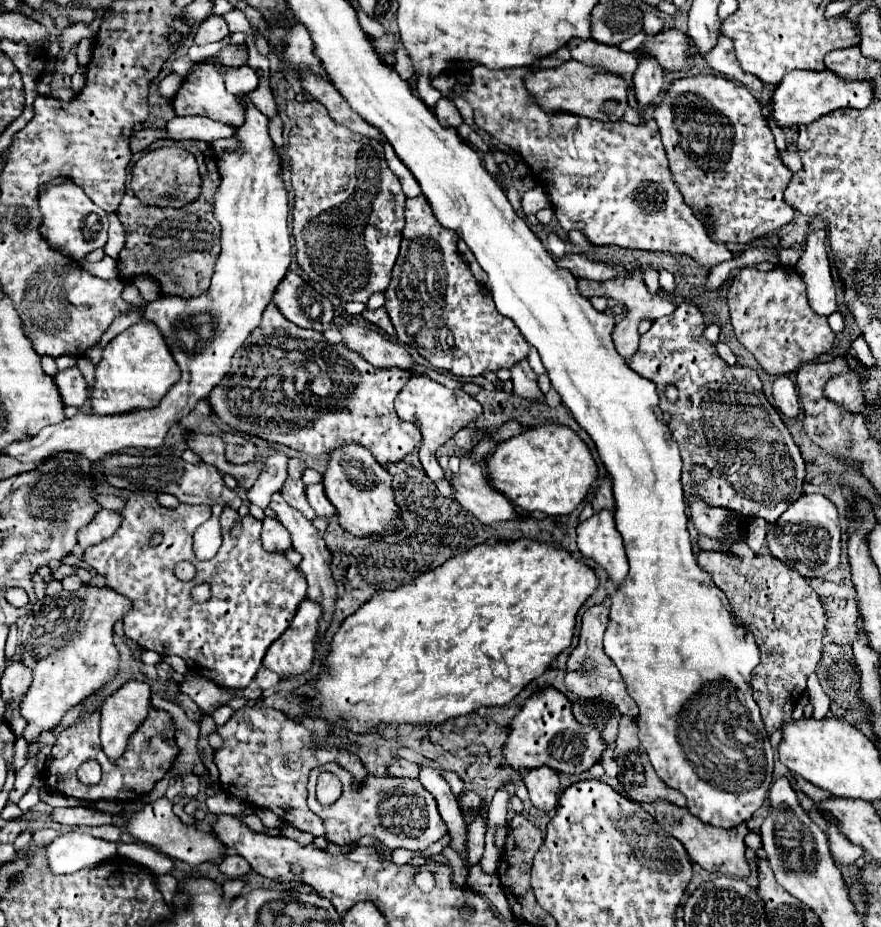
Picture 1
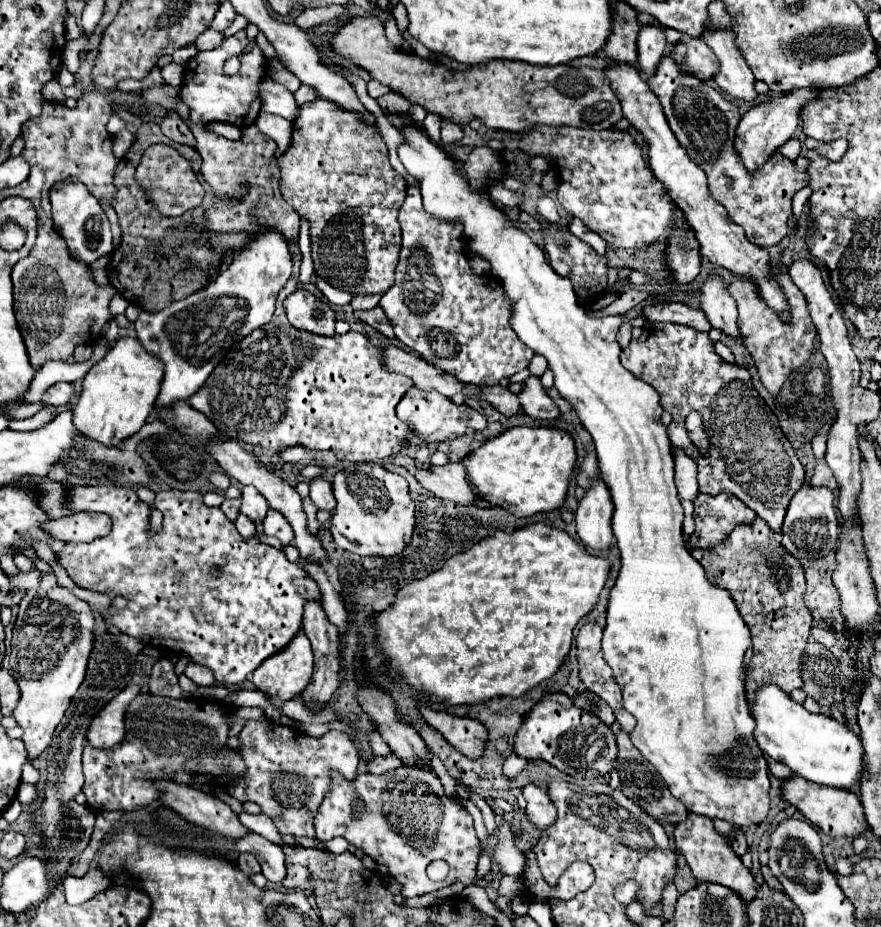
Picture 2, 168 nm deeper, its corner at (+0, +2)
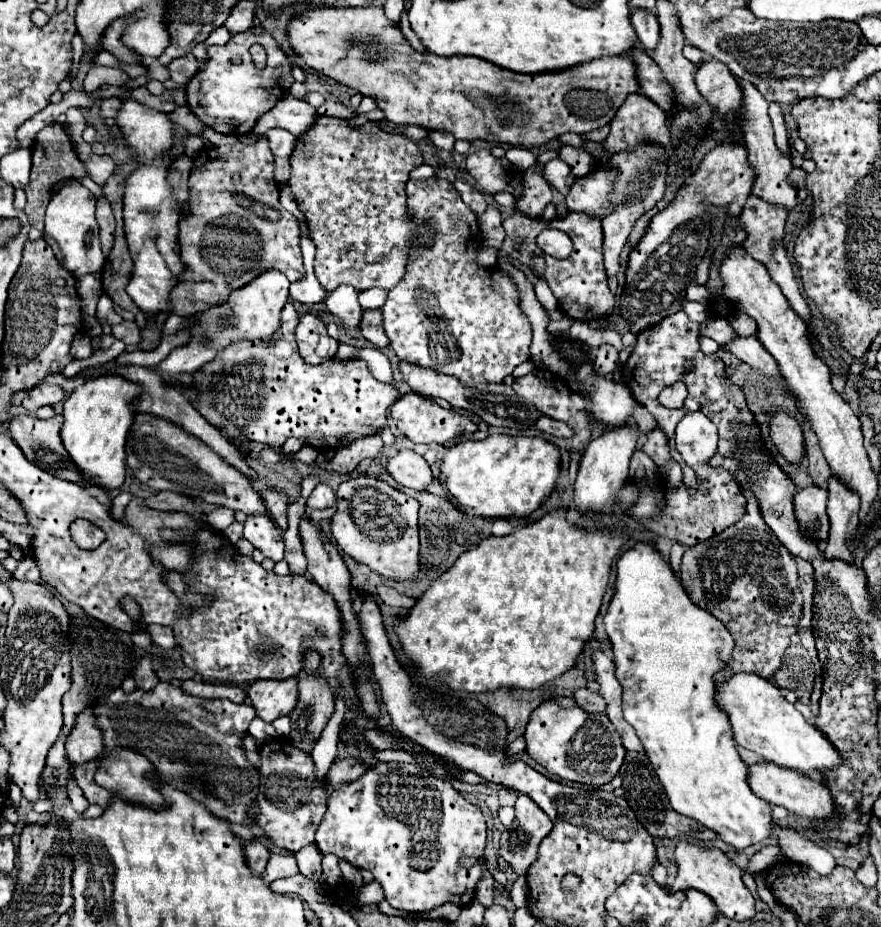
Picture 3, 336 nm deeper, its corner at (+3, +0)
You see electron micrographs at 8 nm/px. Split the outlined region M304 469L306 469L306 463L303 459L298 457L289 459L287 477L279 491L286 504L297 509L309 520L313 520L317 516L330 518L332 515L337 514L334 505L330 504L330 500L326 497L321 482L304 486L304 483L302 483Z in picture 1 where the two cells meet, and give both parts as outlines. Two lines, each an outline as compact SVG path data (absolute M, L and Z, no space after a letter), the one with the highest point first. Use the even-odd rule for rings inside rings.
M290 458L287 466L287 477L279 493L286 504L297 509L306 519L313 520L317 516L307 501L306 487L302 483L304 469L306 469L306 463L303 459Z
M321 482L306 486L306 495L307 501L316 516L330 518L332 515L337 514L334 505L330 504L330 500L326 497L326 492Z

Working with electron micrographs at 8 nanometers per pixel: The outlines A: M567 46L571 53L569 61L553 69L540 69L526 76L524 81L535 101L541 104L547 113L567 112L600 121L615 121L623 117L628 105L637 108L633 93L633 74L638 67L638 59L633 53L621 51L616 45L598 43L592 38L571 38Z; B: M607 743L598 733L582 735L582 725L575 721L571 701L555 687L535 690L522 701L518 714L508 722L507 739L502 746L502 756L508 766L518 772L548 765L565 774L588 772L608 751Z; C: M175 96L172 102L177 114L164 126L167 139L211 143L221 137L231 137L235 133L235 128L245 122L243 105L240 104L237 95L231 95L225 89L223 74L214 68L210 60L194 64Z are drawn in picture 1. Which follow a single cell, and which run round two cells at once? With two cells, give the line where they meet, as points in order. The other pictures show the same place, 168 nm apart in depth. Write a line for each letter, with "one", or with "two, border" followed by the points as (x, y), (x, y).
A: two, border (571, 58), (618, 73), (628, 83), (629, 104)
B: one
C: two, border (177, 114), (204, 114), (235, 127)

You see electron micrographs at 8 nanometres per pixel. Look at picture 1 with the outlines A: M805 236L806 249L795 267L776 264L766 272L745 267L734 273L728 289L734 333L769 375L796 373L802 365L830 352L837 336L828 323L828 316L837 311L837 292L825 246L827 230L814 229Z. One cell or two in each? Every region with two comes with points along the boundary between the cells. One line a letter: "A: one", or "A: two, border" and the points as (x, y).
A: two, border (796, 267), (796, 270), (804, 279), (809, 306), (815, 312), (827, 316)

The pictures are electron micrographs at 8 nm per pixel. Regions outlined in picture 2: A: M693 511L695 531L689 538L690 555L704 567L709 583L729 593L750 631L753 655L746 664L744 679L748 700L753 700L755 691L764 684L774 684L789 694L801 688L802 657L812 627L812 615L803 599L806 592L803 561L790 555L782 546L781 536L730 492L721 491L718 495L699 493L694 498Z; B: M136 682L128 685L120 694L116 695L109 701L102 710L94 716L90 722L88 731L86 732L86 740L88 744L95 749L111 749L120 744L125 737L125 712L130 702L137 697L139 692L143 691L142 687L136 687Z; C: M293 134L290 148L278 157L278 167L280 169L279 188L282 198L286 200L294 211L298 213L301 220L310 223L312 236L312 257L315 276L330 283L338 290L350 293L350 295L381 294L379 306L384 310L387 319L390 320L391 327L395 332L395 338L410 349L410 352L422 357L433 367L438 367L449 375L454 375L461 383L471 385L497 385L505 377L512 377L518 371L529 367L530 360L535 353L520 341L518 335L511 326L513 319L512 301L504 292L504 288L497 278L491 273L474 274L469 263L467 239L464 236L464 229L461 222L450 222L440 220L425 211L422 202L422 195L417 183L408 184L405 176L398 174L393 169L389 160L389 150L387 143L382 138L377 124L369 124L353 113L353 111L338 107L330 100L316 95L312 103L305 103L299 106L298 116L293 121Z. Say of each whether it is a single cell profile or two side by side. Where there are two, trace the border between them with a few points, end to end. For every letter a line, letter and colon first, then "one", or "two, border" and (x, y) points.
A: two, border (757, 516), (750, 522), (738, 524), (720, 542), (713, 546), (690, 548)
B: one
C: two, border (409, 184), (397, 217), (401, 243), (394, 270), (394, 282), (381, 294)

